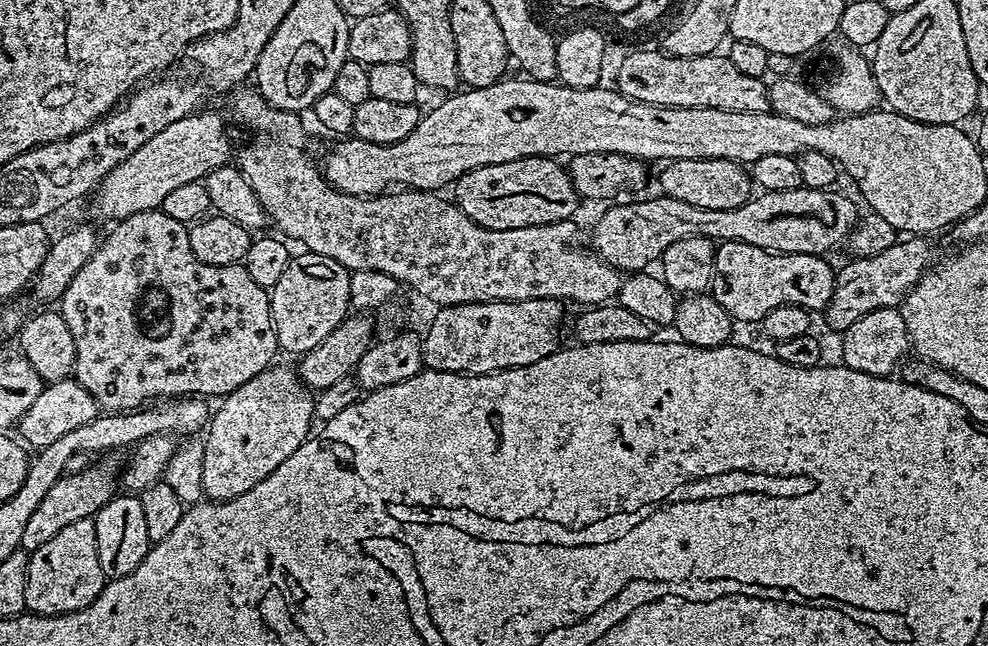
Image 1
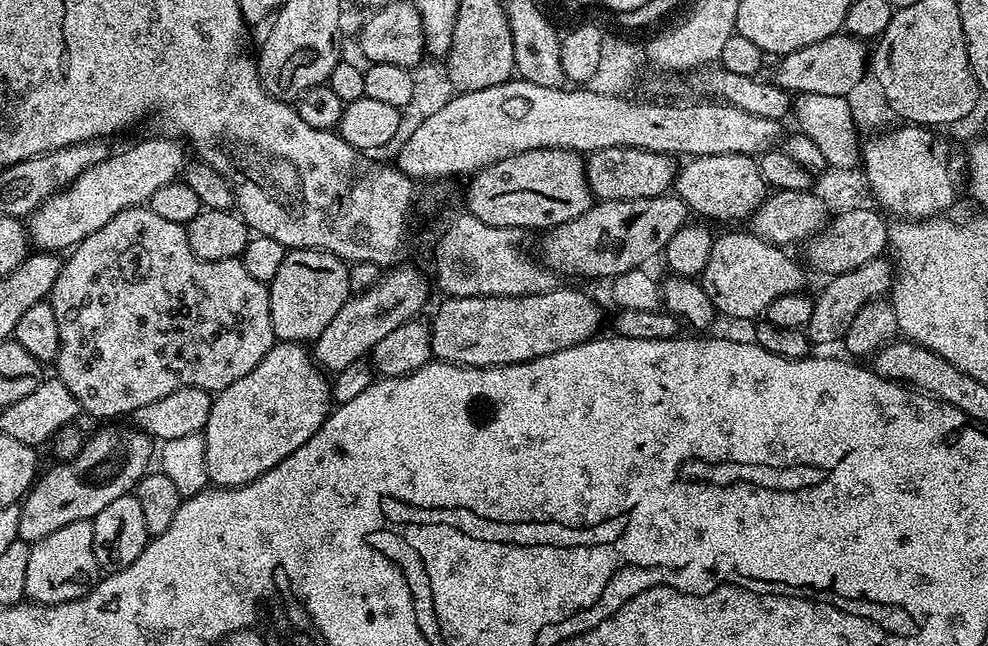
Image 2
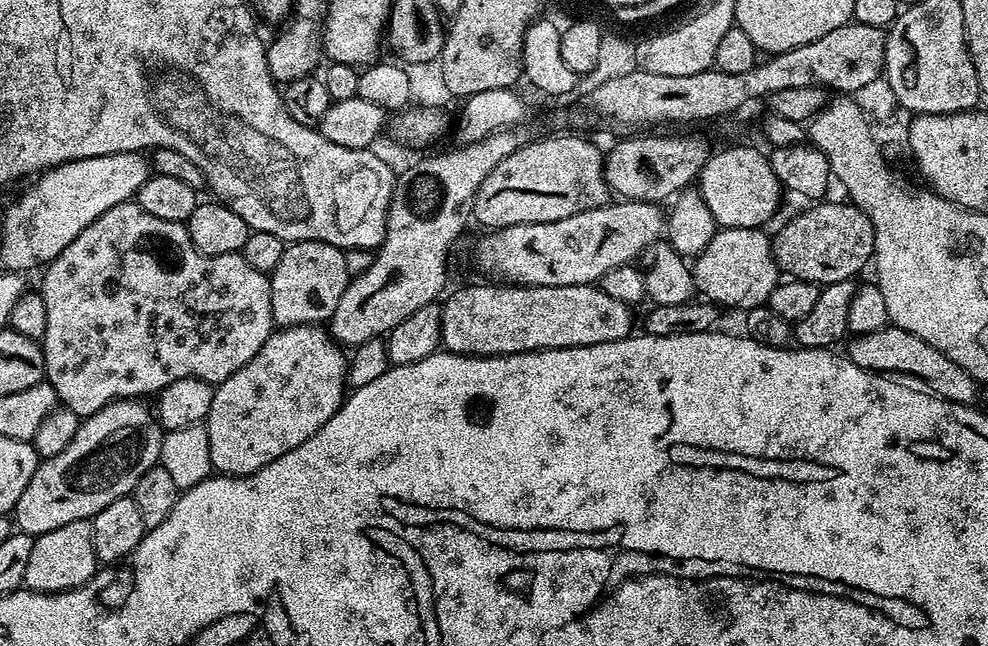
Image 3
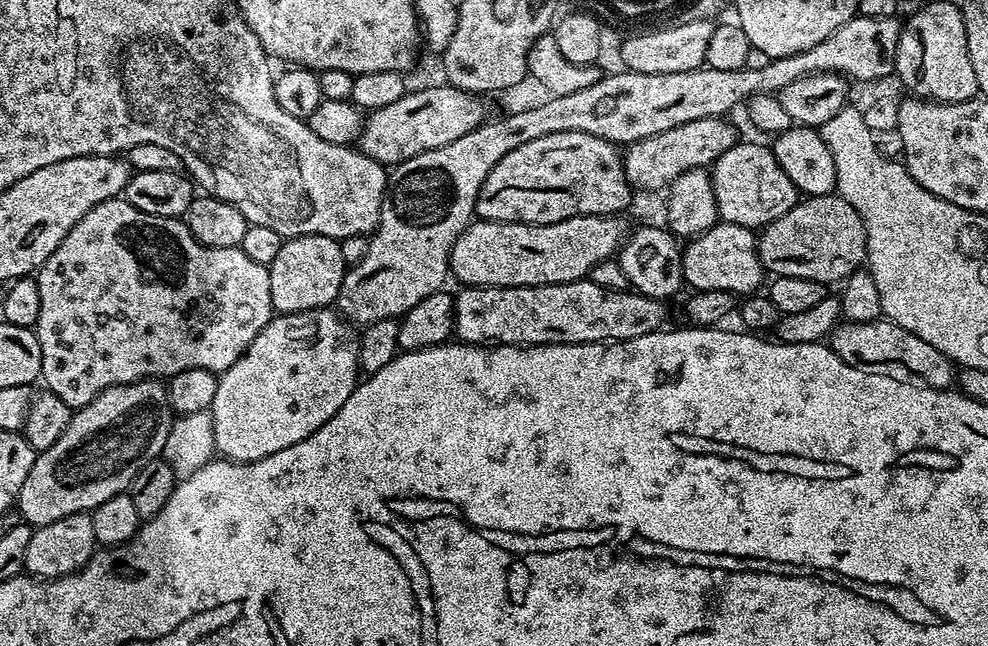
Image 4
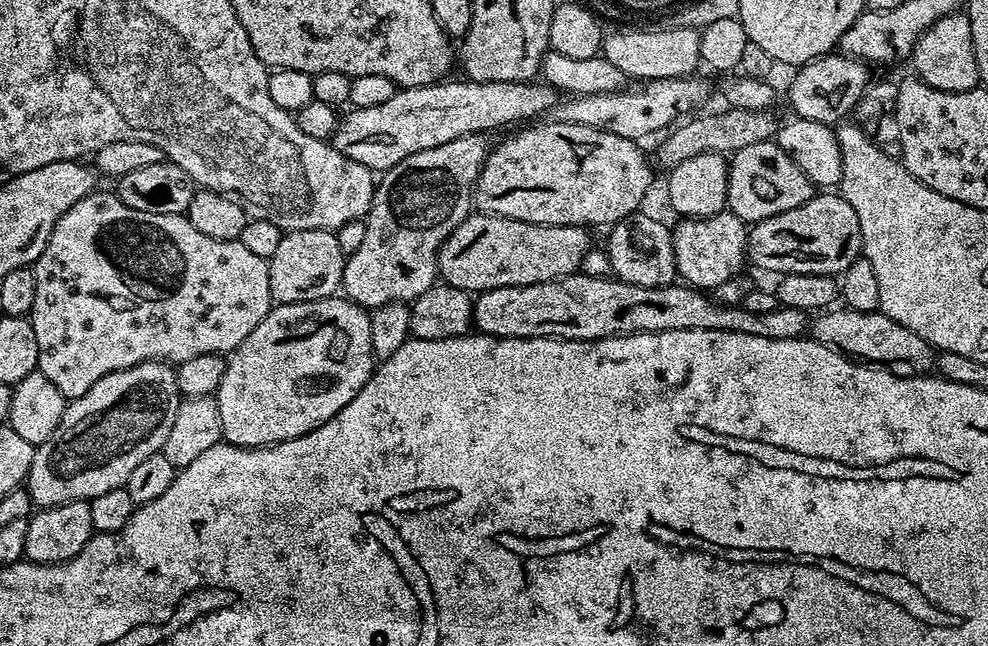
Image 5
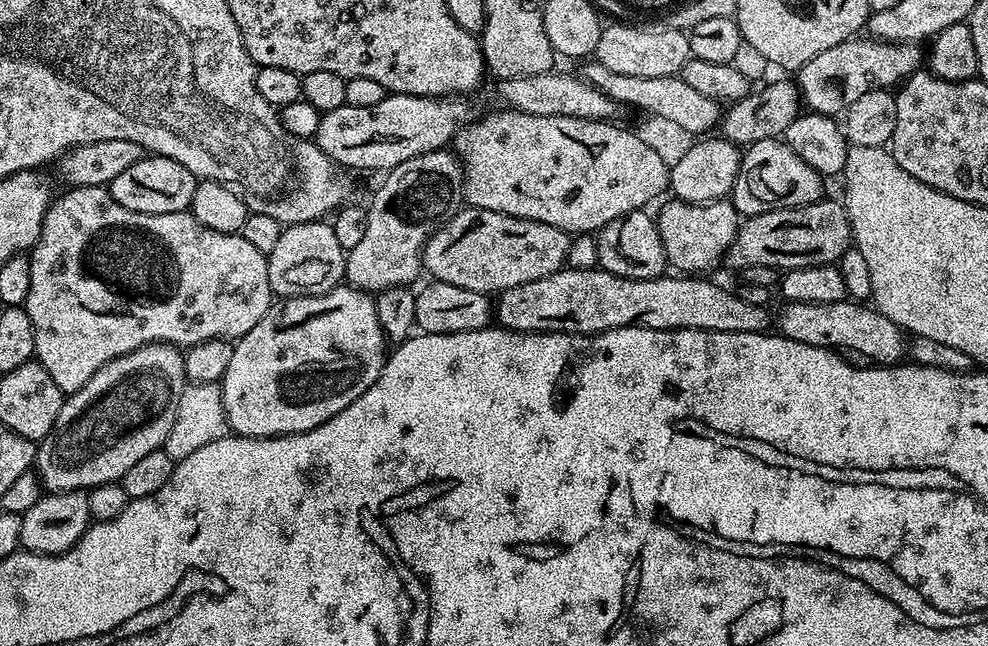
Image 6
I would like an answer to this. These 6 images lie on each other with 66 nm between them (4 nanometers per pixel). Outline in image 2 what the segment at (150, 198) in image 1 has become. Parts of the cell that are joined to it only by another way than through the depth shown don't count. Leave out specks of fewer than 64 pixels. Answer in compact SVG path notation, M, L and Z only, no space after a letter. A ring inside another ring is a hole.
M164 134L157 137L157 140L140 140L117 156L108 155L98 166L92 166L68 187L39 204L26 220L29 241L41 252L60 254L81 244L94 230L102 230L114 214L147 205L154 190L177 179L186 163L185 145L179 139Z

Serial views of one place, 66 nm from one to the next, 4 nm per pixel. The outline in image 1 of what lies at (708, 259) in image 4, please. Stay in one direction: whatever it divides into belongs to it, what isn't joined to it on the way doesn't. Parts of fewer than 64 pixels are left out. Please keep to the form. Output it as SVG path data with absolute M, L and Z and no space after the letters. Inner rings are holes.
M726 242L716 250L716 276L724 279L728 292L715 293L714 299L722 305L733 321L763 321L774 306L789 304L802 306L816 314L827 308L834 294L836 272L827 264L824 256L810 254L784 255L782 252L767 252L746 242Z

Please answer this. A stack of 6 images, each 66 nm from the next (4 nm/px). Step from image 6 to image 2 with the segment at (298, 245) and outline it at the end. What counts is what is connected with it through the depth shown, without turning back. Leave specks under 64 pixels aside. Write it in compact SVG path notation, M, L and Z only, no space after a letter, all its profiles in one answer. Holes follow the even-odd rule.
M313 248L285 251L282 267L268 285L272 329L280 342L314 342L330 326L330 318L347 302L349 265L333 252Z

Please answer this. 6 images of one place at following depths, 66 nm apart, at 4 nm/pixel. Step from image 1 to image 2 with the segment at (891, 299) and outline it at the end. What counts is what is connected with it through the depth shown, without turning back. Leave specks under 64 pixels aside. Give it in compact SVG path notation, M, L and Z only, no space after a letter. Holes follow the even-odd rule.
M888 258L872 260L857 269L831 277L827 281L829 284L821 290L820 296L815 297L814 314L806 329L809 341L813 345L843 341L846 330L850 330L850 322L854 322L854 314L858 314L858 310L862 310L862 306L872 300L887 297L891 293L893 279L894 264Z

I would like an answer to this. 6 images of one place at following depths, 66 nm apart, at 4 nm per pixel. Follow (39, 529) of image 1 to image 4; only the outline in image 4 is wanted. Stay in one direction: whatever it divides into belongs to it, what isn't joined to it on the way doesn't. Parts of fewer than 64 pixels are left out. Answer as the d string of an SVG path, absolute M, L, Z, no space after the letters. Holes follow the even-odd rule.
M159 379L110 386L105 392L98 394L94 402L75 409L70 418L70 426L66 426L66 430L62 432L62 438L58 438L54 446L37 455L30 474L26 474L26 482L22 482L22 490L16 496L15 507L18 509L19 519L41 528L75 512L91 513L93 508L102 506L102 502L127 493L138 470L142 470L146 462L157 459L163 453L166 434L170 434L173 419L168 389Z

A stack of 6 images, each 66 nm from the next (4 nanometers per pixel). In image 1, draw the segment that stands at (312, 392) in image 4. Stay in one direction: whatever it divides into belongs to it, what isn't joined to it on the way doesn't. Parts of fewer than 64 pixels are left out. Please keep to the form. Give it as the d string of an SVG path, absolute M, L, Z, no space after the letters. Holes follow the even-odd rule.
M277 363L262 370L250 382L223 397L211 413L203 433L202 486L209 501L233 500L258 486L266 474L274 474L298 446L307 440L314 425L314 396L295 367Z

